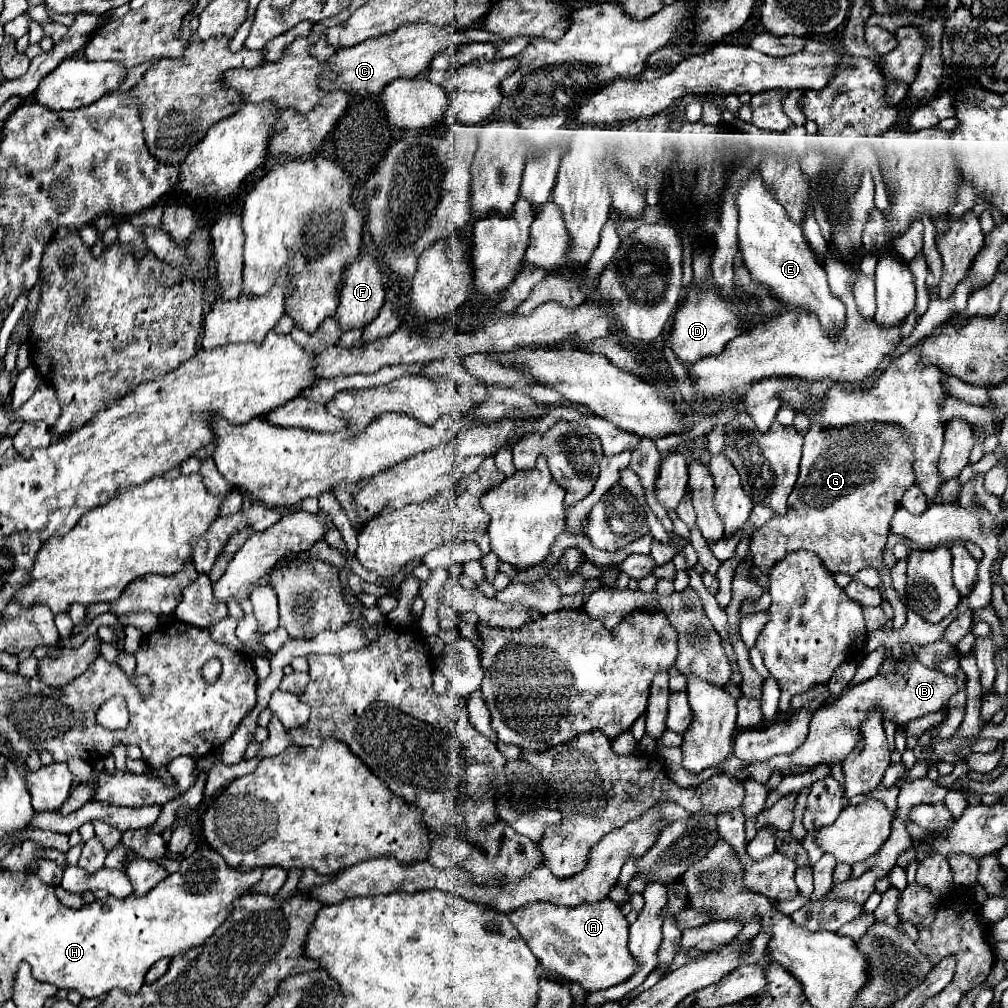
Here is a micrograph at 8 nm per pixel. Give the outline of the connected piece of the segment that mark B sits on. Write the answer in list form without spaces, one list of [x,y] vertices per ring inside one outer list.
[[[916,662],[910,666],[908,672],[880,672],[862,684],[850,686],[832,704],[814,712],[810,720],[808,738],[796,752],[792,752],[790,764],[812,766],[812,764],[830,762],[834,758],[844,760],[860,740],[860,734],[862,734],[860,726],[870,712],[880,712],[884,722],[888,720],[888,722],[894,722],[896,726],[902,726],[908,720],[920,718],[930,712],[938,712],[950,700],[950,696],[964,686],[964,678],[966,676],[962,670],[958,670],[956,676],[946,676],[942,672],[930,670],[920,662]]]

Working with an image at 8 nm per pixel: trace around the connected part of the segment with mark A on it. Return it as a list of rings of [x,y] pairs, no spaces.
[[[610,898],[580,904],[574,908],[558,908],[534,902],[508,914],[520,936],[526,938],[530,950],[540,960],[546,974],[554,974],[568,982],[580,984],[586,992],[596,992],[624,982],[636,968],[628,952],[628,922],[620,906]]]

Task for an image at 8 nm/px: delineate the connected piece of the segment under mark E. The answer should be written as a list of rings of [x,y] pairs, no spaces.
[[[758,170],[748,174],[748,178],[738,188],[734,202],[738,208],[738,248],[752,280],[768,286],[780,302],[792,306],[798,304],[796,308],[814,312],[826,332],[838,332],[844,324],[846,308],[830,294],[826,272],[816,262],[816,256],[804,238],[802,226],[790,220],[784,206],[762,182]]]

